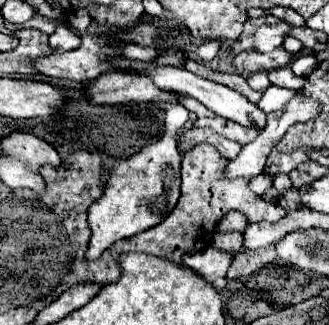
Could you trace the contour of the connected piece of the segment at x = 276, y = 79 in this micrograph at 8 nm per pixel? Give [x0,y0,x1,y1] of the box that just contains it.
[268,67,304,89]

